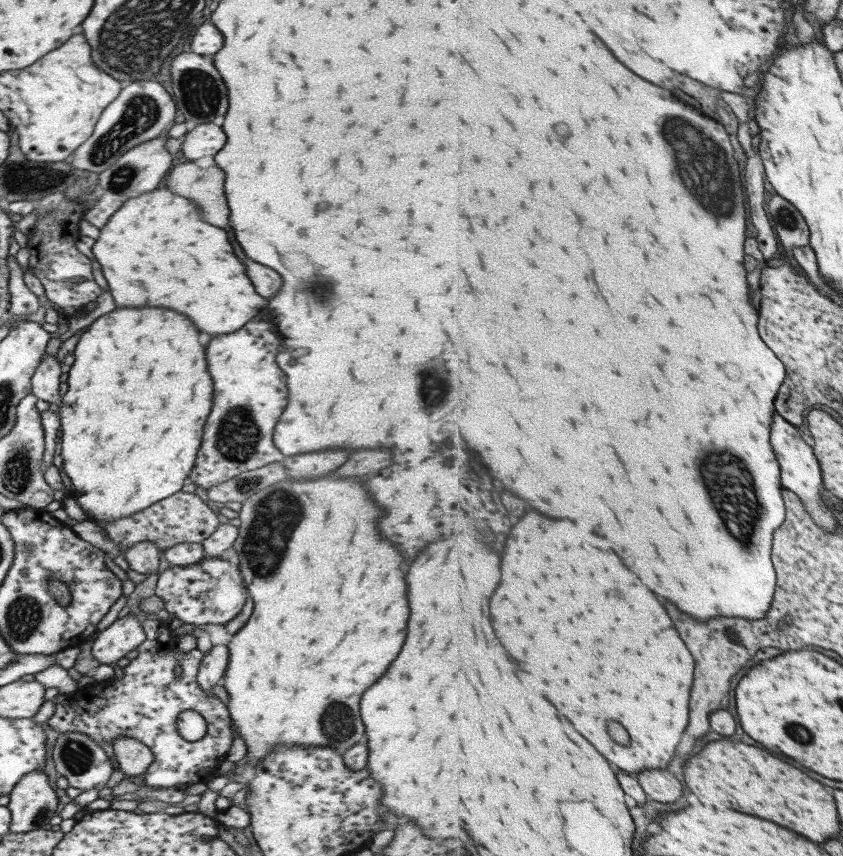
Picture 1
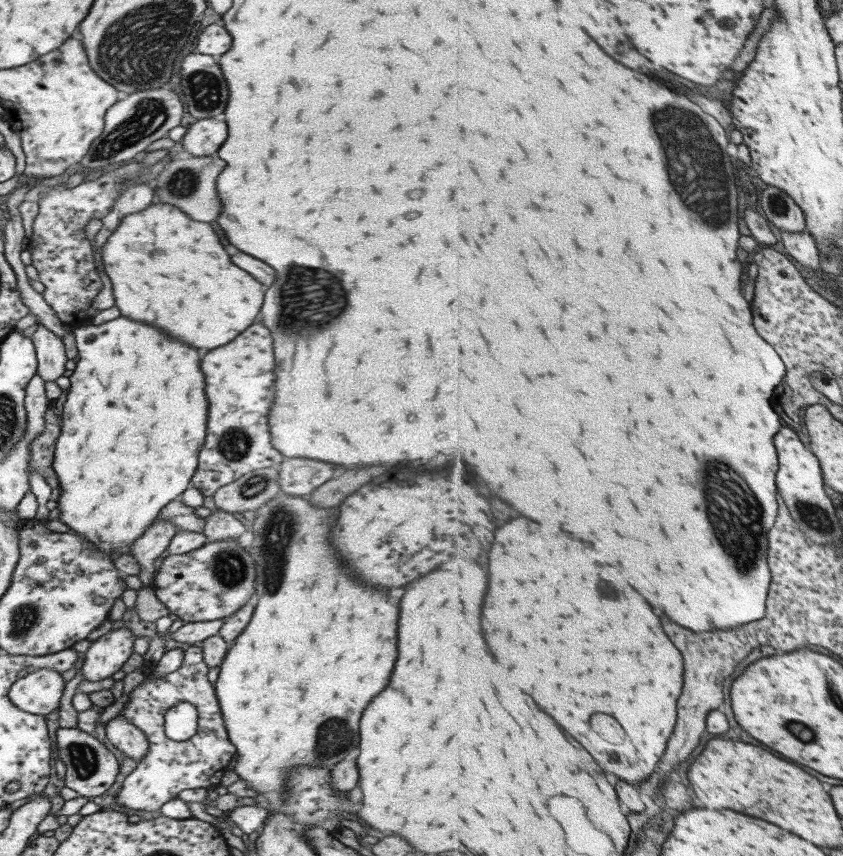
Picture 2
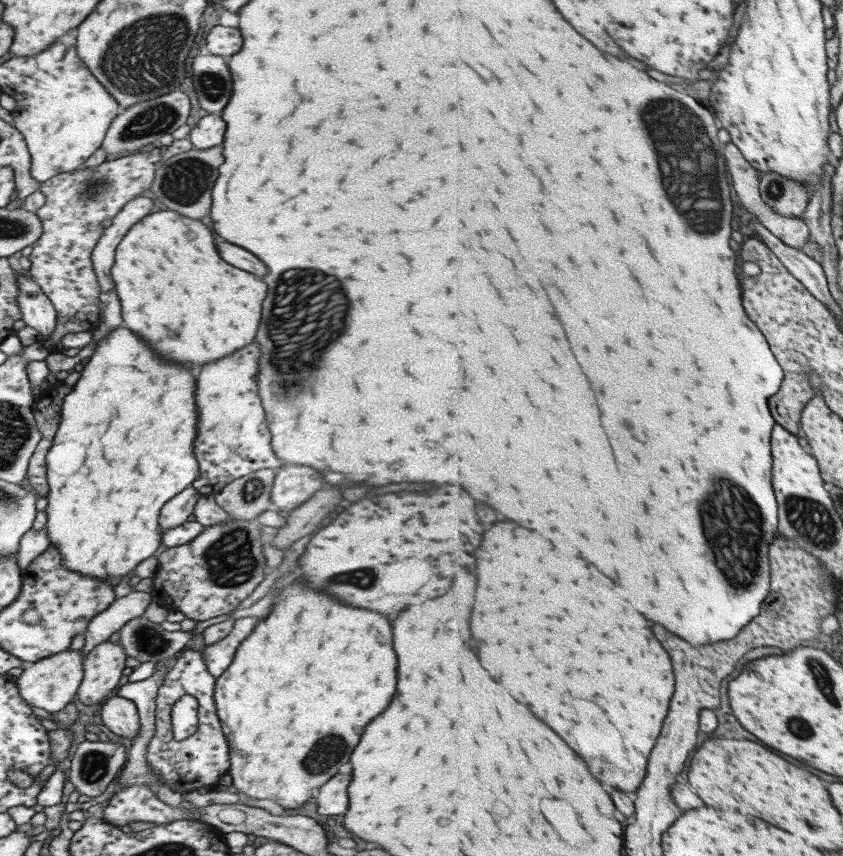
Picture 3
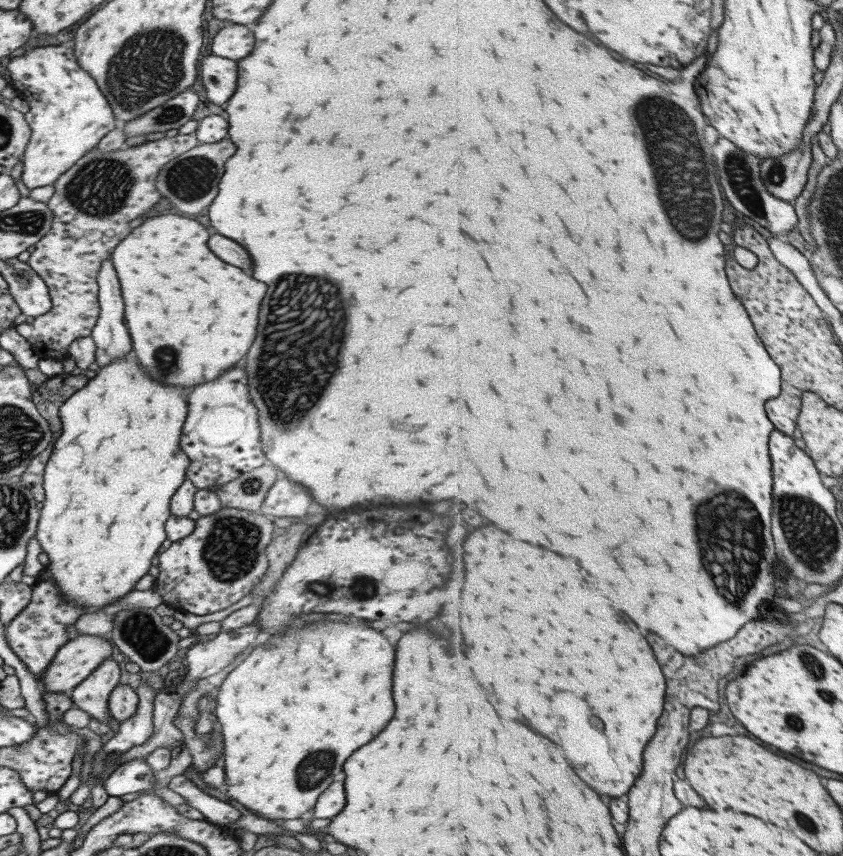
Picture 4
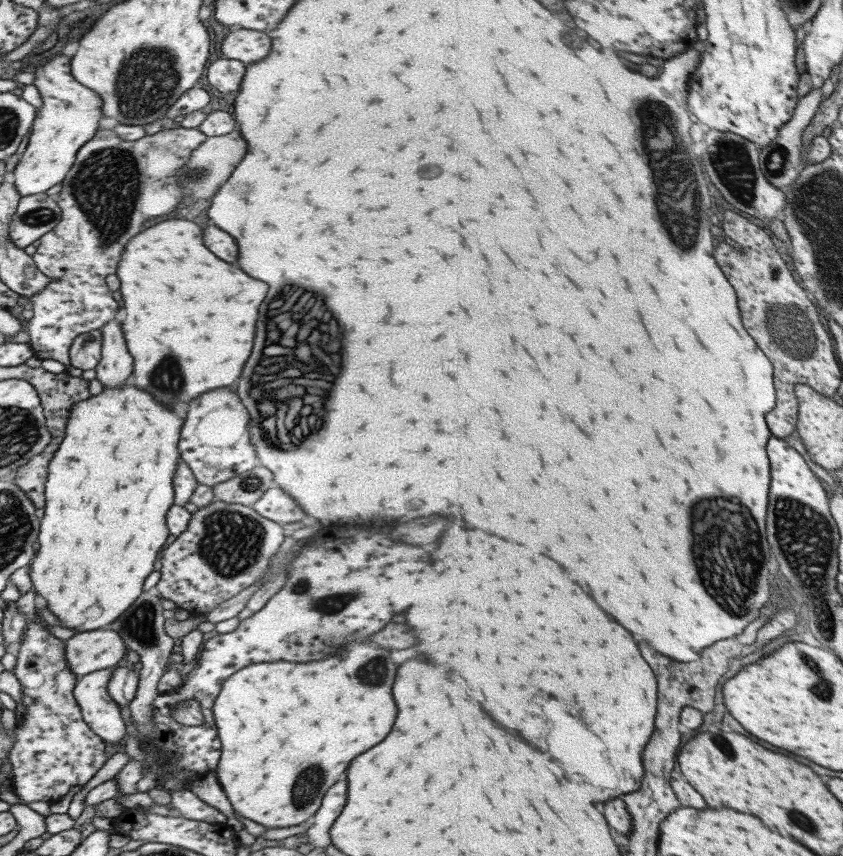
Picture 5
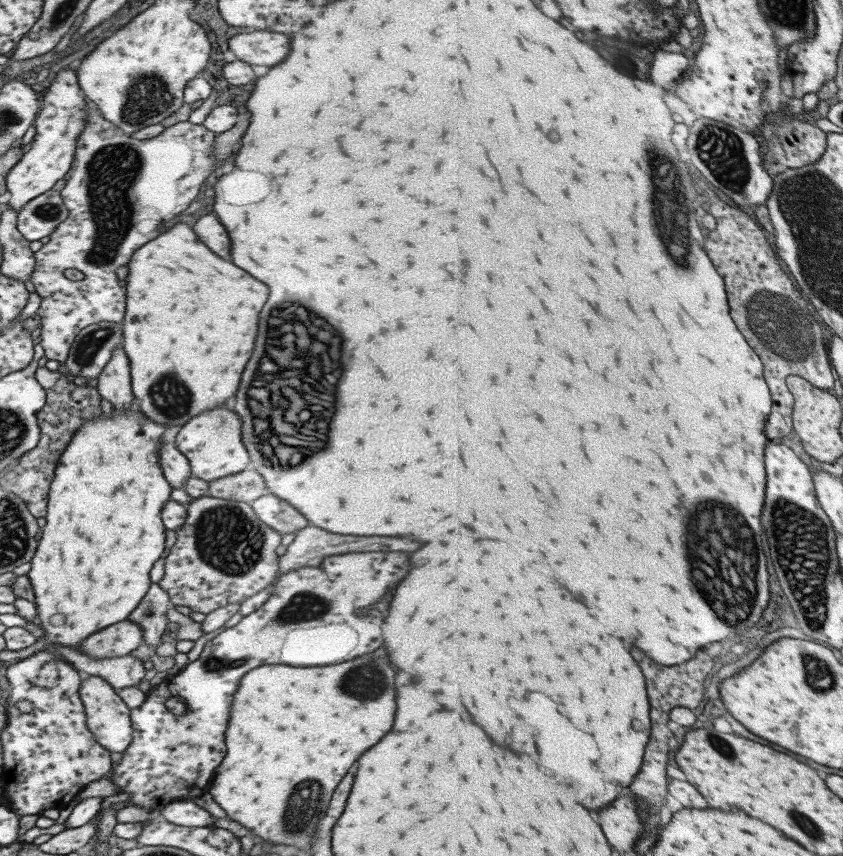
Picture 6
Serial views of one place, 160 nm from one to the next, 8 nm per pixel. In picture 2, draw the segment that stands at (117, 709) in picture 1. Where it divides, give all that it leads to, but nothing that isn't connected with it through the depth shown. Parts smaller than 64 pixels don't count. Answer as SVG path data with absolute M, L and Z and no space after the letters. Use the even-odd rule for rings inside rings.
M188 645L181 664L165 676L156 677L154 669L149 668L144 679L127 694L127 702L118 713L146 736L148 746L145 756L124 778L113 803L147 812L165 805L181 790L218 786L222 772L227 770L229 759L236 752L224 728L214 686L207 680L209 668L204 663L201 647ZM178 702L189 702L196 708L198 721L193 741L177 742L165 736L165 711Z

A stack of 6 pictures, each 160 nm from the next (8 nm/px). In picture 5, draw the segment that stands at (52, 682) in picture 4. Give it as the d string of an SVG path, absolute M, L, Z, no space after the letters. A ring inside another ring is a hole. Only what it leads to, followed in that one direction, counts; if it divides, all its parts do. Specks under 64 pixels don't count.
M109 628L78 632L64 641L65 662L77 678L115 667L126 651L119 634Z

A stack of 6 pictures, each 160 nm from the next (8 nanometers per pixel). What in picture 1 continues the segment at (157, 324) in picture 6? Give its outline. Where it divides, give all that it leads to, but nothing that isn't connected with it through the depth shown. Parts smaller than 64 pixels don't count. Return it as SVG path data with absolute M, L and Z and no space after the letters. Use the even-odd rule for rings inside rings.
M165 187L155 188L153 192L145 192L141 196L125 200L121 208L113 212L113 216L109 216L109 220L100 228L91 252L99 264L117 308L171 308L179 314L185 314L197 330L211 336L239 330L268 303L265 298L253 292L253 286L245 276L243 264L231 252L225 232L203 222L195 202L181 198Z

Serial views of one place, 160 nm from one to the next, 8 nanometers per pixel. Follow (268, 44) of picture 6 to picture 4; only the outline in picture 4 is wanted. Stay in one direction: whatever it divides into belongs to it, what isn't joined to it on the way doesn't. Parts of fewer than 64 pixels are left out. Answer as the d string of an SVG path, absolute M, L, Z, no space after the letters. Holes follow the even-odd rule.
M230 23L217 30L209 50L211 55L238 61L245 58L253 48L254 36L251 30L239 23Z

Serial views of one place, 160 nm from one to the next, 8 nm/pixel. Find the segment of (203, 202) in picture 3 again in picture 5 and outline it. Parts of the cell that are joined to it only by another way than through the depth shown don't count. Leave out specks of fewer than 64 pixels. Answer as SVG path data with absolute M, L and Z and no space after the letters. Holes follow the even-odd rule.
M237 128L225 135L207 137L190 152L188 159L176 170L175 183L182 190L182 196L185 199L191 198L193 202L213 196L217 188L229 178L231 170L239 164L243 154L245 154L245 142L239 136Z

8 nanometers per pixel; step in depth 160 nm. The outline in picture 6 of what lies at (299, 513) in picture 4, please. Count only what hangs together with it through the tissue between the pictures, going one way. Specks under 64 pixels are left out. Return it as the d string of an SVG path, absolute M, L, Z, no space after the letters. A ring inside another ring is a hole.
M269 492L252 500L249 505L259 520L279 534L295 533L309 524L290 504Z

